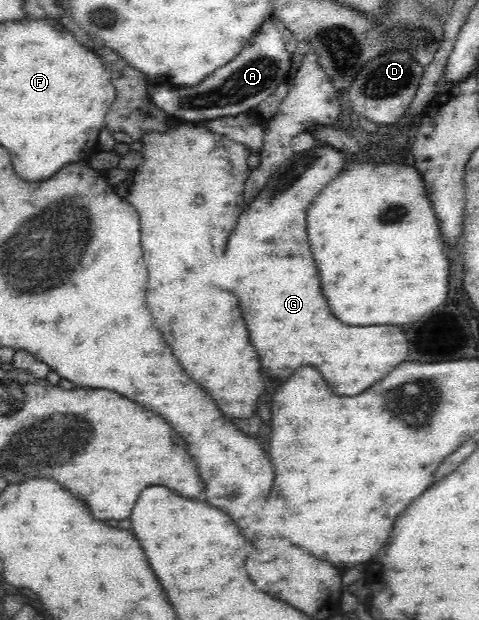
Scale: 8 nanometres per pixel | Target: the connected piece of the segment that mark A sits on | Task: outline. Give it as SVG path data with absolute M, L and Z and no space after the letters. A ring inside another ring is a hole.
M266 19L233 60L215 69L201 83L192 86L149 85L147 96L167 115L179 117L187 123L237 117L241 113L254 110L267 97L271 97L277 87L286 81L290 65L291 55L285 50L281 31L275 23Z

